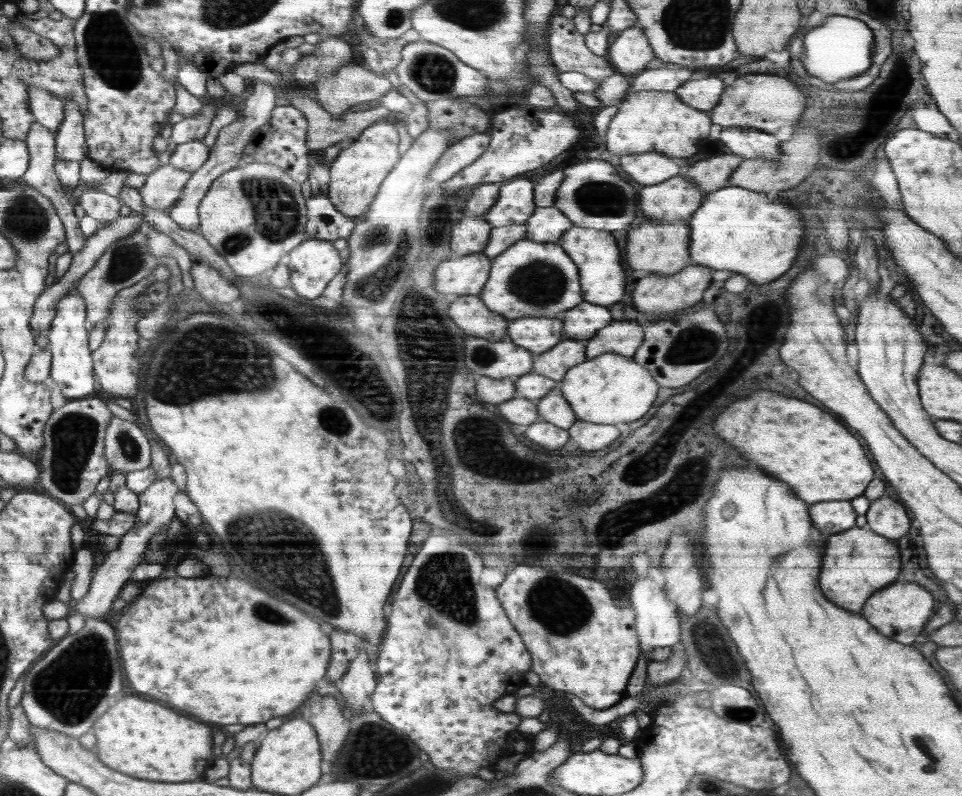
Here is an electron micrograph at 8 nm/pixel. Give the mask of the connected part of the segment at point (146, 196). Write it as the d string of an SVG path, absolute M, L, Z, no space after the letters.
M164 165L148 175L144 186L139 189L147 207L163 210L173 206L186 187L191 172Z

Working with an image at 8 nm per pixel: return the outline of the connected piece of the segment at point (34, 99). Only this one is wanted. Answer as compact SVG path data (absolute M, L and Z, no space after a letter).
M30 87L31 112L35 122L55 133L66 119L66 104L59 97L49 93L46 89Z

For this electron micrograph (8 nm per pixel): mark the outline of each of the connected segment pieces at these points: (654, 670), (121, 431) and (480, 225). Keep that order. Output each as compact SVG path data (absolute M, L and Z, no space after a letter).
M681 642L671 646L672 656L664 662L651 662L647 666L646 684L653 687L667 685L680 676L686 667L686 652Z
M112 417L104 434L104 456L110 470L127 474L151 464L151 442L136 423Z
M482 216L466 217L451 232L450 248L459 257L481 253L488 244L492 225Z

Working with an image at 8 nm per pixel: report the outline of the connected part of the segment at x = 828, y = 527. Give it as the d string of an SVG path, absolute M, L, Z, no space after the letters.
M830 500L830 502L812 504L808 508L808 514L814 526L826 536L848 530L856 522L856 512L848 500Z

